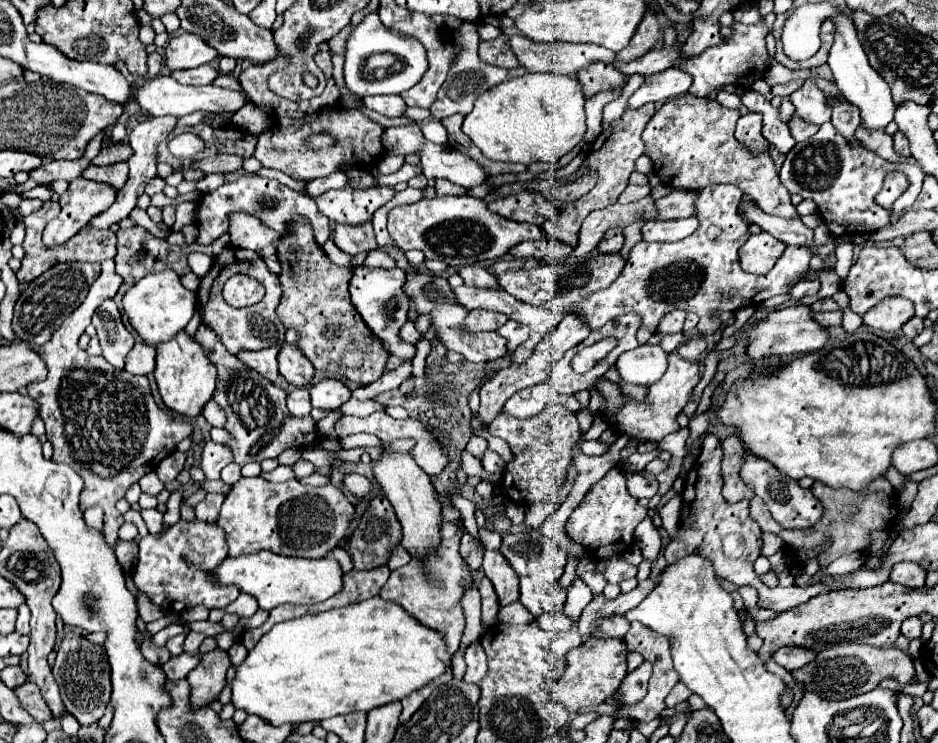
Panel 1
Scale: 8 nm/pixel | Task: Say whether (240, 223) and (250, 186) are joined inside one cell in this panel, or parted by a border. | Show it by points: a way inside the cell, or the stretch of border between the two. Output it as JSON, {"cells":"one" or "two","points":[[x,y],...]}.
{"cells":"two","points":[[228,233],[230,216],[233,213],[246,213],[259,218],[263,225],[268,225],[273,231],[282,236]]}

